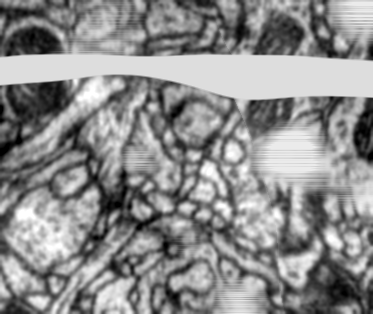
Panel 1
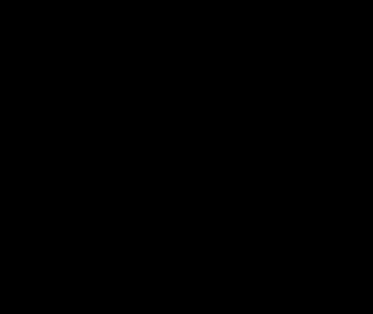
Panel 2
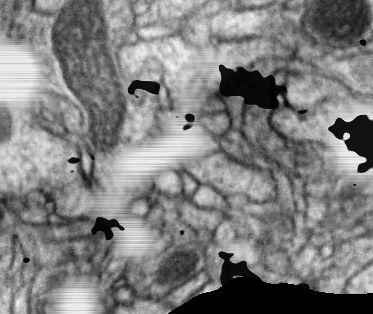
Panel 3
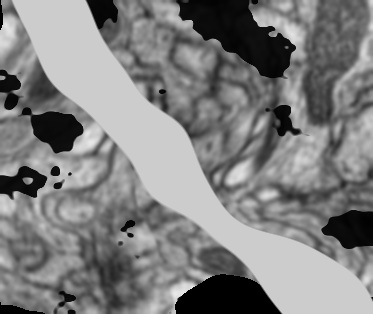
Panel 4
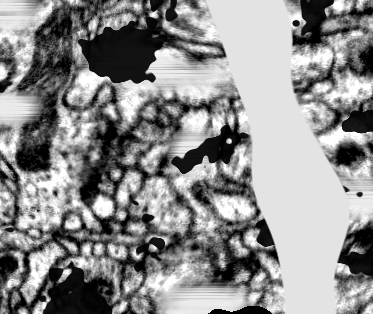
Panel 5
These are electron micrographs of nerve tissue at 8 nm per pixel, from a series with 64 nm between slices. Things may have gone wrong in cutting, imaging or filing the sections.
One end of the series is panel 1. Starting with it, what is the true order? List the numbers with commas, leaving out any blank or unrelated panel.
1, 3, 4, 5

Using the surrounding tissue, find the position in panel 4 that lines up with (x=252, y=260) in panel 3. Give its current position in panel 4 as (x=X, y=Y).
(x=150, y=311)

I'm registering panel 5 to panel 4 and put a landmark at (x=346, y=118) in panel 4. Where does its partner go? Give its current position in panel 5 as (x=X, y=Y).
(x=1, y=161)

